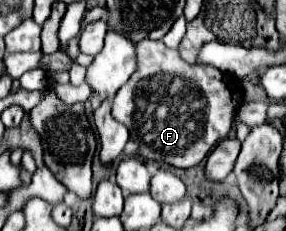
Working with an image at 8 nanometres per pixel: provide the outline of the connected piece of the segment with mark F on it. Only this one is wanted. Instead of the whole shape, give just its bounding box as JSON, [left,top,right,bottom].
[113,39,239,169]

